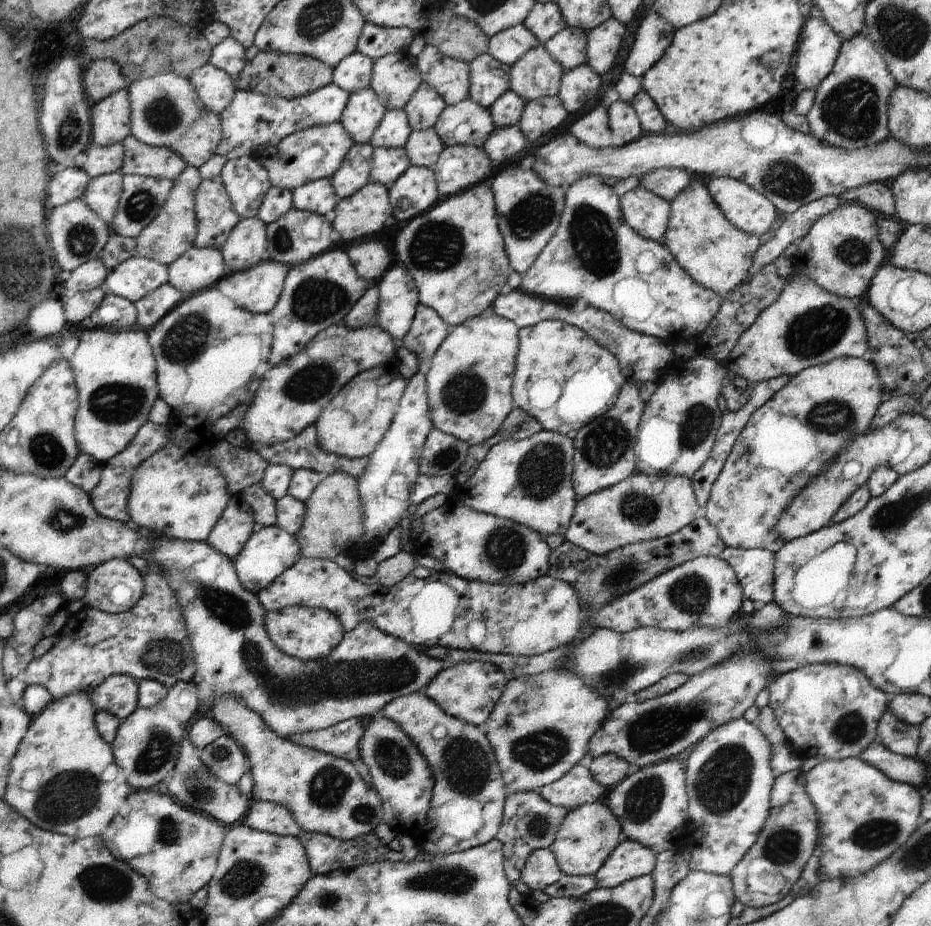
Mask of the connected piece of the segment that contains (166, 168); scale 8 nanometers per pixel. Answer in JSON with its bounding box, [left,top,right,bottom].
[122,134,188,181]

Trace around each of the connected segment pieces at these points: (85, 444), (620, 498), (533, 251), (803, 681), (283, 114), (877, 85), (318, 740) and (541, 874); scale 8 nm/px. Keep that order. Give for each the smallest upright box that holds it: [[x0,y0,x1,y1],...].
[[68,327,160,463],[565,468,701,556],[488,165,566,274],[768,663,891,760],[216,83,349,160],[807,28,897,149],[287,716,374,788],[520,849,564,890]]

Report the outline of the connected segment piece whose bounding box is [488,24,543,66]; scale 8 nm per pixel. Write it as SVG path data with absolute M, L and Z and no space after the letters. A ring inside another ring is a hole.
M519 24L490 37L488 53L498 62L512 66L528 50L542 45L543 43L524 24Z

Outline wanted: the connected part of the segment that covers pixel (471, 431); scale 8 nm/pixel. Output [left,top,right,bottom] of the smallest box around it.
[424,313,520,446]

